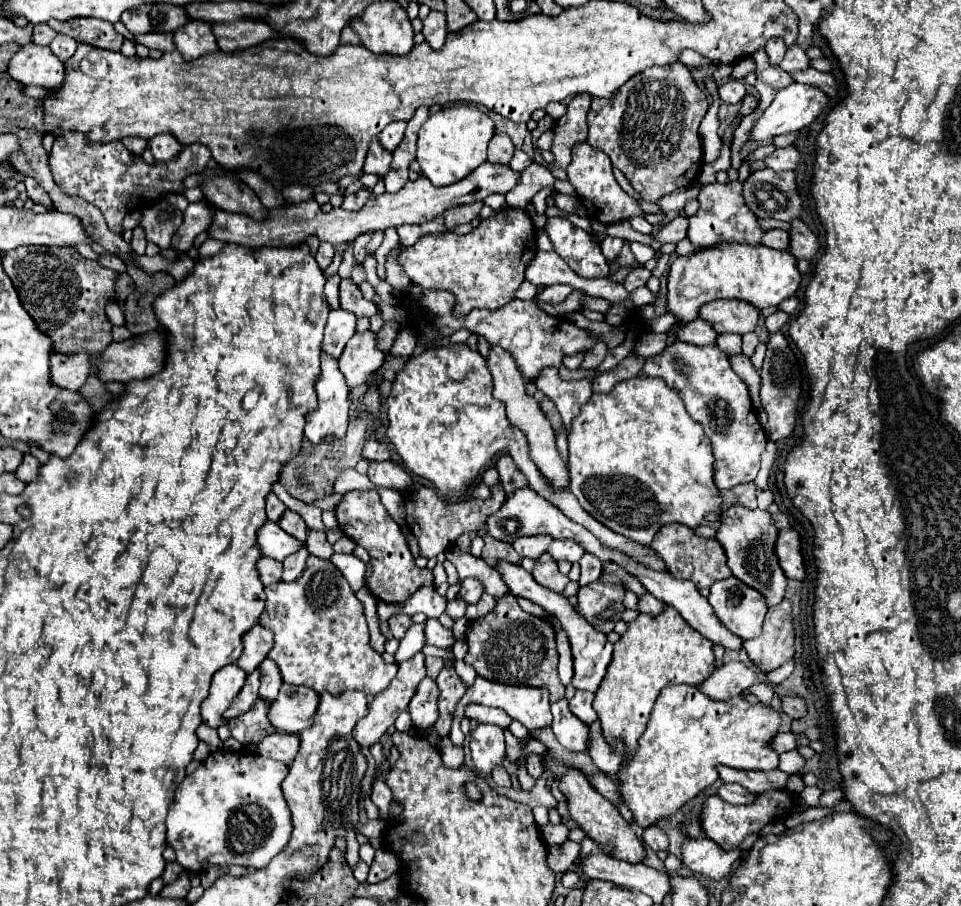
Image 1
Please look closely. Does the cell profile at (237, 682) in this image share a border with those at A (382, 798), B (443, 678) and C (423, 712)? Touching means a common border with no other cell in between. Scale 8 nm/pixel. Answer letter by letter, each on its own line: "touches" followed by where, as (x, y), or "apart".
A: apart
B: apart
C: apart

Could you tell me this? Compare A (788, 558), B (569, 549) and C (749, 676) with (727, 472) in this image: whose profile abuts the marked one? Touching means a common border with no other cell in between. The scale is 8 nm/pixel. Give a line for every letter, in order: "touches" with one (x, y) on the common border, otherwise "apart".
A: apart
B: apart
C: apart

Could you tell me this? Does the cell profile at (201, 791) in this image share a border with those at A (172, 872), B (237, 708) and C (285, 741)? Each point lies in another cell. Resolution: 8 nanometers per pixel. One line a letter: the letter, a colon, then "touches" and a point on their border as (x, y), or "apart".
A: touches (180, 865)
B: apart
C: touches (271, 759)

